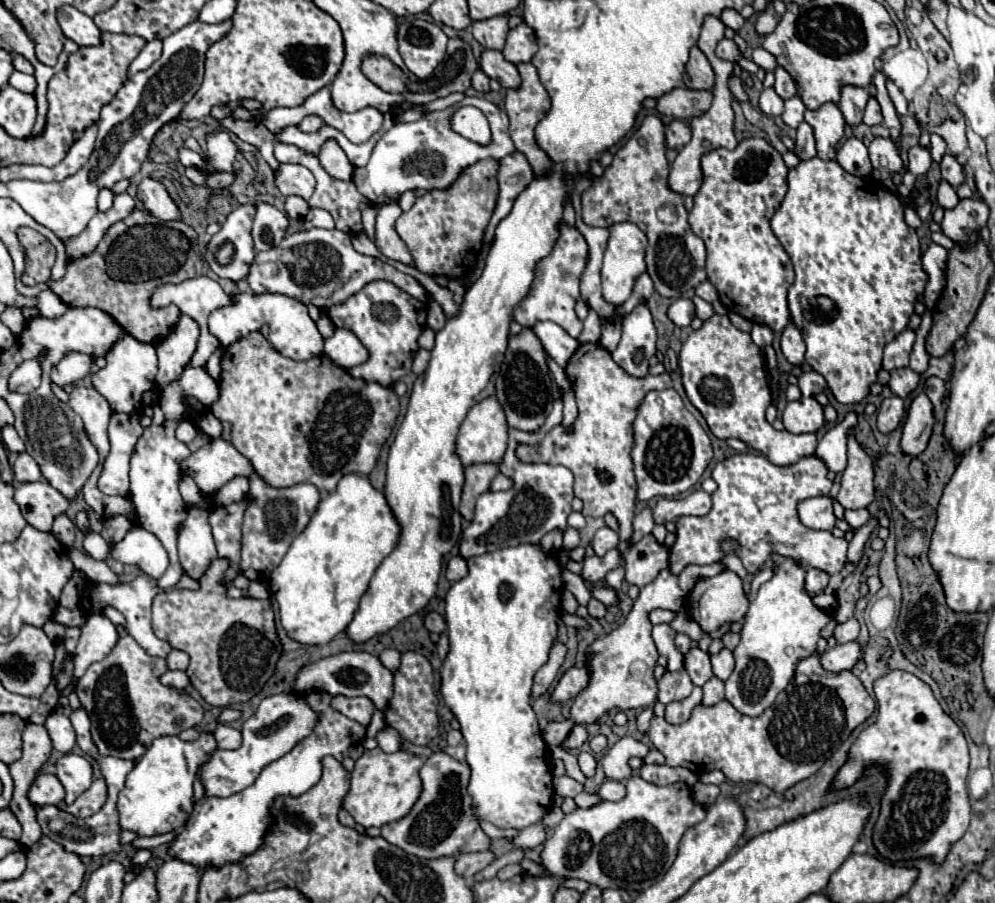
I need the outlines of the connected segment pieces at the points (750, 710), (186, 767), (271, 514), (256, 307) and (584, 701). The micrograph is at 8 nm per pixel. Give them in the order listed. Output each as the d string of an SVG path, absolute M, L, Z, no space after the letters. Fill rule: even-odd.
M785 558L777 574L761 584L757 598L749 604L741 642L733 650L735 670L725 682L725 700L745 716L757 718L773 706L777 694L793 680L797 662L817 652L819 632L831 620L831 614L813 606L811 596L803 588L803 578L805 570Z
M201 732L195 742L183 742L179 736L157 738L145 756L137 760L119 794L117 810L121 828L139 836L155 836L183 828L193 812L193 782L201 778L201 766L209 762L215 750L217 740L207 732Z
M259 474L249 476L249 504L243 522L243 546L241 546L241 572L249 580L265 580L285 556L289 544L307 526L309 518L317 510L319 490L313 484L295 484L289 488L273 488Z
M239 294L235 296L237 304L215 310L209 318L209 332L219 338L221 346L231 346L239 338L249 332L261 330L263 324L269 326L269 342L273 348L293 360L309 360L313 356L323 354L323 336L317 330L317 324L309 318L307 306L301 302L293 302L281 294Z
M661 570L659 576L641 588L639 598L635 600L625 624L615 628L605 638L595 640L589 648L589 668L591 668L591 684L573 700L569 722L573 724L591 724L599 720L609 710L629 710L629 708L645 708L657 702L657 682L653 678L653 668L657 664L659 652L651 638L651 620L649 612L655 608L663 608L675 613L685 612L687 593L677 586L677 576L669 570Z

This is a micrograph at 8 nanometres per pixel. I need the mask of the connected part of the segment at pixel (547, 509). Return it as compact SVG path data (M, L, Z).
M555 400L551 410L553 416L545 420L537 434L525 434L521 430L509 430L509 448L499 464L499 470L513 478L515 486L507 492L485 492L477 498L475 518L463 530L459 542L459 556L469 560L473 556L481 556L485 552L493 552L507 546L517 546L523 542L537 544L547 532L553 528L565 530L567 516L571 514L571 500L573 500L573 472L565 466L551 466L551 464L527 464L517 458L515 450L519 444L537 444L543 436L561 422L563 418L563 402Z

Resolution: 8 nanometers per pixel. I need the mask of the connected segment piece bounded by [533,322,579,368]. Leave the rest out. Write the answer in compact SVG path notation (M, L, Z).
M537 322L533 326L533 332L537 334L537 338L541 340L545 352L559 364L565 368L567 360L573 356L573 352L577 350L579 342L575 338L571 338L561 326L557 326L555 322Z

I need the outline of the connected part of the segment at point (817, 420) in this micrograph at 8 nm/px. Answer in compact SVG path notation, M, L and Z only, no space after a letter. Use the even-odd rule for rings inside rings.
M801 398L801 400L789 402L783 412L783 424L785 424L785 430L793 434L817 432L825 424L823 408L815 398Z

